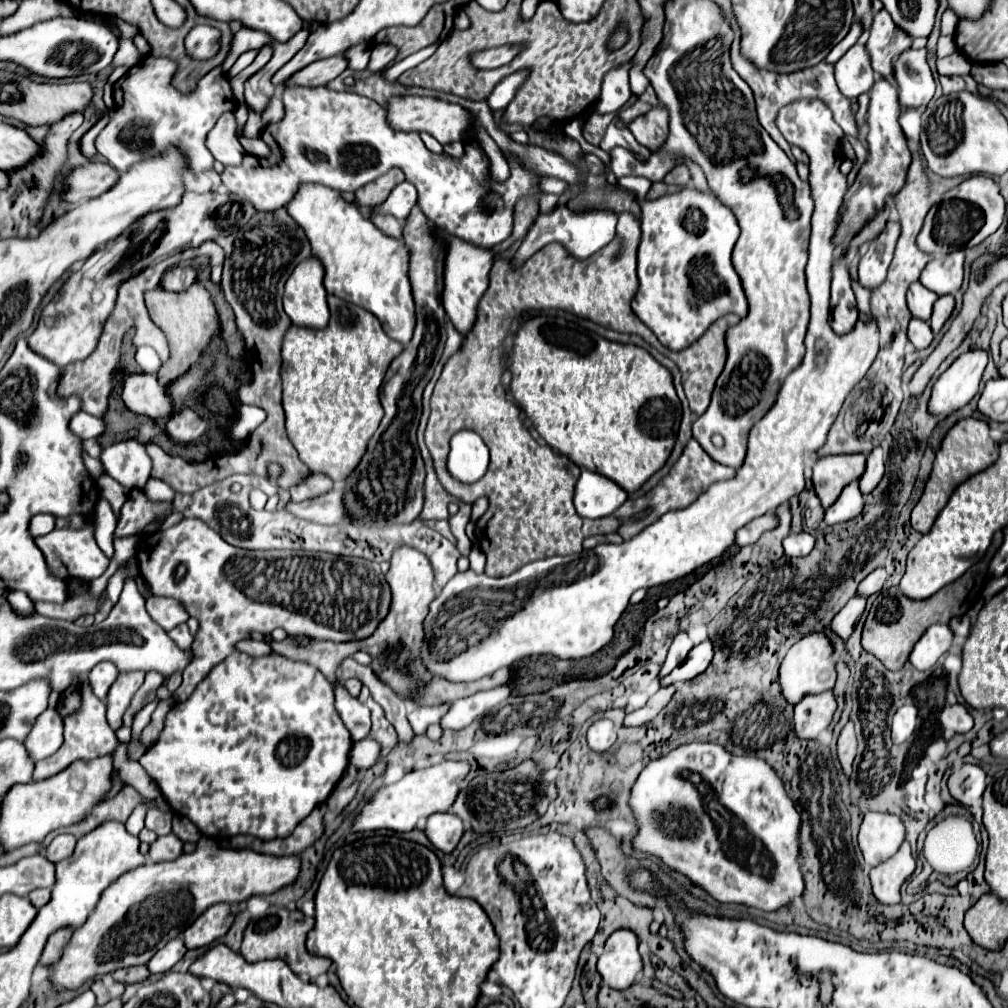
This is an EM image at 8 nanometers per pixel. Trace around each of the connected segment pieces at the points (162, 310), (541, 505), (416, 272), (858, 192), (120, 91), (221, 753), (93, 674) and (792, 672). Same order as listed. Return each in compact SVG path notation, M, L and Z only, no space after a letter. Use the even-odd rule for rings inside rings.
M194 282L194 286L190 286L190 290L184 290L184 292L168 292L158 286L156 290L146 292L144 300L146 300L146 308L150 312L150 318L168 338L170 358L156 372L158 382L162 386L166 386L174 378L186 374L190 370L190 366L198 360L198 356L204 352L210 338L218 332L218 314L210 300L208 290L198 282Z
M622 212L620 220L618 220L618 236L622 242L616 244L608 244L602 250L598 250L598 254L592 254L590 258L584 258L582 262L578 262L578 258L570 258L566 254L566 248L562 244L546 244L538 254L530 256L522 266L512 266L512 258L504 258L504 260L496 260L494 268L492 268L492 278L490 278L490 286L486 290L486 294L482 296L482 302L478 304L478 322L474 322L474 330L470 332L470 338L466 338L466 342L462 342L460 350L456 350L444 364L442 374L434 386L432 392L432 412L428 418L428 426L426 426L426 446L432 454L434 460L434 470L438 474L438 480L444 482L442 486L446 488L448 494L452 494L454 498L472 504L478 498L488 498L488 510L486 514L480 518L478 524L478 544L480 550L486 554L486 574L488 576L508 576L512 572L516 572L520 566L540 560L540 558L548 558L548 556L564 556L564 554L576 554L578 550L582 552L582 540L588 536L596 536L596 534L608 534L608 532L616 532L620 528L620 520L614 516L608 518L600 518L600 522L590 522L586 518L580 518L578 512L574 510L572 504L572 494L574 494L574 486L576 480L580 476L580 468L568 460L562 454L556 454L550 446L542 446L538 444L530 432L526 430L526 426L520 420L520 410L516 404L512 404L506 398L506 388L500 382L500 374L502 374L502 338L510 328L510 322L520 316L524 310L538 310L538 308L562 308L568 312L574 312L576 316L588 318L592 322L598 322L600 326L612 328L616 332L626 332L626 334L638 334L642 336L650 346L654 346L656 350L660 350L664 356L668 356L670 360L676 362L676 366L682 372L682 386L690 404L690 410L700 416L708 404L710 404L710 394L714 388L714 382L718 378L718 374L724 368L726 362L726 344L724 344L724 332L726 328L734 326L740 322L740 318L736 314L726 314L722 318L718 318L708 330L706 334L702 334L702 338L698 338L698 342L694 342L692 346L688 346L684 352L672 352L668 348L664 348L658 338L654 336L654 332L640 322L640 318L632 312L630 308L630 300L636 294L638 288L638 278L636 278L636 252L638 252L638 242L640 242L640 220L636 216L632 216L630 212ZM458 430L474 430L480 434L480 438L484 440L484 444L490 448L490 468L484 474L484 478L480 478L474 484L460 484L456 480L452 480L444 468L444 460L446 460L446 450L448 450L448 442L452 438L452 434L456 434Z
M418 204L404 220L402 240L410 250L408 278L416 302L416 328L410 344L396 358L400 368L382 386L384 418L370 438L362 462L344 480L348 496L344 498L344 508L350 522L354 520L362 526L410 524L418 518L424 502L424 462L416 444L416 428L422 414L422 390L432 378L446 342L446 310L440 296L444 290L444 246L434 234L434 224L418 210Z
M876 78L870 90L870 106L868 106L868 134L866 134L866 160L858 170L854 184L848 186L842 200L842 222L838 222L838 234L834 234L834 246L844 248L886 204L888 198L898 194L904 186L908 166L910 166L910 150L906 144L906 136L898 122L900 104L896 86L884 78Z
M144 56L136 66L132 66L116 84L114 84L114 114L110 116L108 126L98 134L96 138L96 150L120 172L130 170L132 164L142 162L148 158L156 158L162 152L166 152L170 146L184 150L184 158L188 164L188 172L204 172L210 170L214 164L214 156L206 148L206 134L210 132L212 124L224 114L232 112L236 108L236 98L232 94L228 76L222 72L222 68L212 68L208 74L204 74L198 80L196 92L182 94L172 86L172 78L178 70L178 64L170 58L154 58L154 56Z
M236 650L224 662L214 666L214 670L210 670L210 674L196 686L196 690L192 692L192 696L186 702L174 706L168 712L160 738L156 740L154 746L150 746L146 750L146 754L140 758L140 764L144 766L144 770L150 774L150 778L160 788L170 810L178 816L186 816L188 820L192 820L204 836L230 838L236 834L252 834L262 840L272 840L272 838L282 838L282 836L294 832L298 822L302 822L318 804L326 802L326 798L336 788L338 780L342 778L342 774L348 768L348 754L352 750L352 744L354 742L350 738L350 732L346 730L346 726L342 724L342 720L334 708L334 690L320 670L316 670L314 666L310 666L306 662L294 662L290 658L284 658L280 654L252 658L252 656Z
M100 662L88 674L92 690L100 700L106 700L106 694L116 678L118 678L118 670L116 670L116 666L112 666L112 662Z
M822 632L804 636L788 650L788 654L784 656L780 664L780 672L778 672L778 684L782 690L782 698L786 698L786 702L792 702L792 706L796 706L806 694L818 694L818 692L832 690L836 682L834 662L830 660L832 650L834 648L830 644L830 638L824 636Z

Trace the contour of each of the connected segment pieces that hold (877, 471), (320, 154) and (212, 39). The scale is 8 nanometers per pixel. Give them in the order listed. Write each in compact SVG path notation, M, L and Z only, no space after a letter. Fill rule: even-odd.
M874 448L870 454L868 454L868 460L866 460L866 470L864 474L858 478L858 484L860 484L860 492L866 496L870 494L878 482L882 480L884 476L884 452L882 448Z
M288 86L282 92L284 102L284 118L278 124L266 126L260 134L262 140L268 142L268 134L272 136L272 154L268 158L254 158L250 154L244 156L240 166L226 166L222 172L222 184L244 198L248 198L258 210L274 210L282 208L288 198L294 194L298 182L318 182L340 192L356 192L360 186L374 182L378 176L388 172L392 166L404 170L408 182L418 188L418 204L428 214L428 218L442 228L442 224L468 224L468 234L480 236L498 236L498 242L504 242L512 232L512 212L514 204L522 196L532 196L540 192L538 174L526 170L514 156L506 156L512 168L512 174L506 182L498 184L490 178L490 164L486 154L470 152L462 158L452 158L448 154L432 154L426 150L418 132L396 132L386 124L386 110L370 100L352 92L336 92L326 86L318 88L300 88Z
M196 26L184 40L188 55L194 59L214 56L218 52L218 42L220 42L220 32L212 26ZM188 42L198 42L198 46L192 48L192 44Z

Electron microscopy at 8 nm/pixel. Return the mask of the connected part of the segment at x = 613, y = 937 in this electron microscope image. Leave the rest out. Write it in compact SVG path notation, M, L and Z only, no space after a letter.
M620 928L610 934L604 946L604 954L598 958L598 972L602 980L614 988L624 990L634 984L642 970L642 958L638 954L638 938L632 930Z

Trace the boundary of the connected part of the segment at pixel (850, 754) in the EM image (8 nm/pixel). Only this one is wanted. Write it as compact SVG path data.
M848 722L840 736L838 736L838 744L836 744L836 754L838 754L838 760L840 760L840 766L846 774L846 778L850 778L850 774L854 772L852 768L852 762L854 762L854 756L856 756L856 732L854 732L854 724Z

